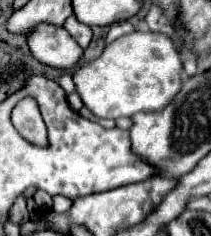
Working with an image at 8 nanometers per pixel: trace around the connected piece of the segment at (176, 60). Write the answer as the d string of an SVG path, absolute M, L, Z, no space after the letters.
M132 32L110 42L104 52L72 74L76 92L96 118L122 118L136 112L156 112L168 106L182 84L182 60L170 36Z

